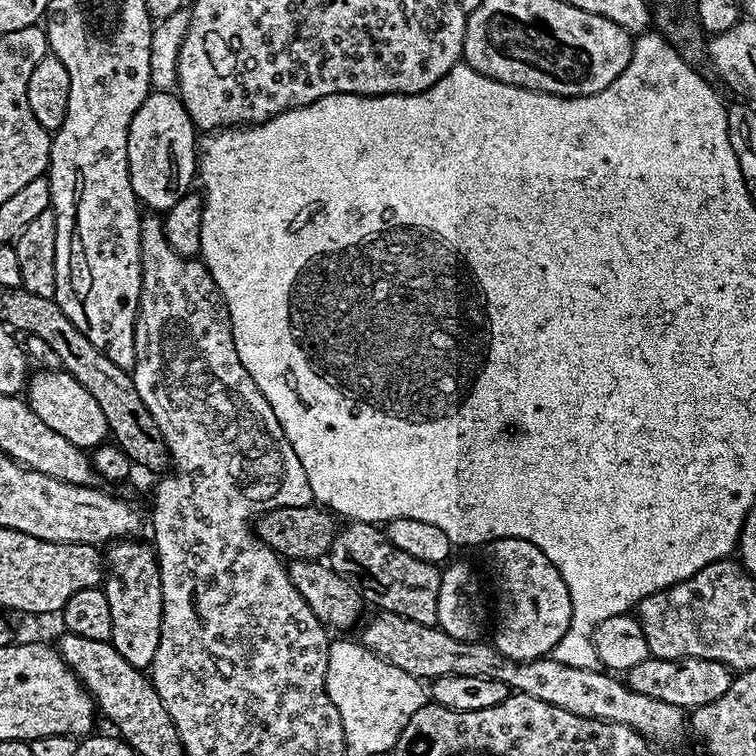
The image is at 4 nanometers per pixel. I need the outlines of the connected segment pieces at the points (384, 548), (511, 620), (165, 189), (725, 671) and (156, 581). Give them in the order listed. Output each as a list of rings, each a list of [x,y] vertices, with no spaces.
[[[348,522],[337,531],[327,563],[339,576],[346,576],[373,609],[393,612],[419,624],[436,624],[440,572],[437,565],[410,558],[388,541],[387,531],[374,524]]]
[[[502,538],[491,541],[487,545],[488,572],[496,583],[496,592],[500,595],[500,612],[504,617],[500,620],[500,629],[496,632],[494,643],[504,656],[511,660],[539,660],[547,657],[562,642],[566,630],[570,626],[572,603],[568,581],[558,574],[552,558],[542,554],[534,542],[526,542],[522,538]]]
[[[149,91],[142,106],[138,106],[138,114],[134,114],[128,131],[128,173],[137,201],[153,213],[163,214],[174,202],[189,195],[188,187],[198,176],[198,129],[175,91]]]
[[[649,658],[634,666],[626,674],[626,683],[638,694],[646,694],[649,698],[658,698],[658,702],[670,702],[670,706],[678,706],[685,710],[701,708],[714,698],[722,698],[726,690],[730,690],[734,673],[722,662],[710,662],[702,658],[682,658],[681,660],[658,660]]]
[[[140,538],[118,540],[107,549],[102,587],[106,602],[110,602],[110,622],[114,622],[111,644],[130,666],[148,670],[154,662],[154,654],[158,654],[162,634],[162,582],[156,549],[142,541]]]

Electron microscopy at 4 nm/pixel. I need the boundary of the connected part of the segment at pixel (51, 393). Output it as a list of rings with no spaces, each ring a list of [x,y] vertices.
[[[54,368],[33,371],[28,377],[26,399],[30,410],[34,410],[50,430],[62,434],[62,438],[66,438],[66,442],[74,442],[74,446],[91,450],[109,439],[106,414],[102,414],[90,390],[86,390],[86,386],[68,372]]]

